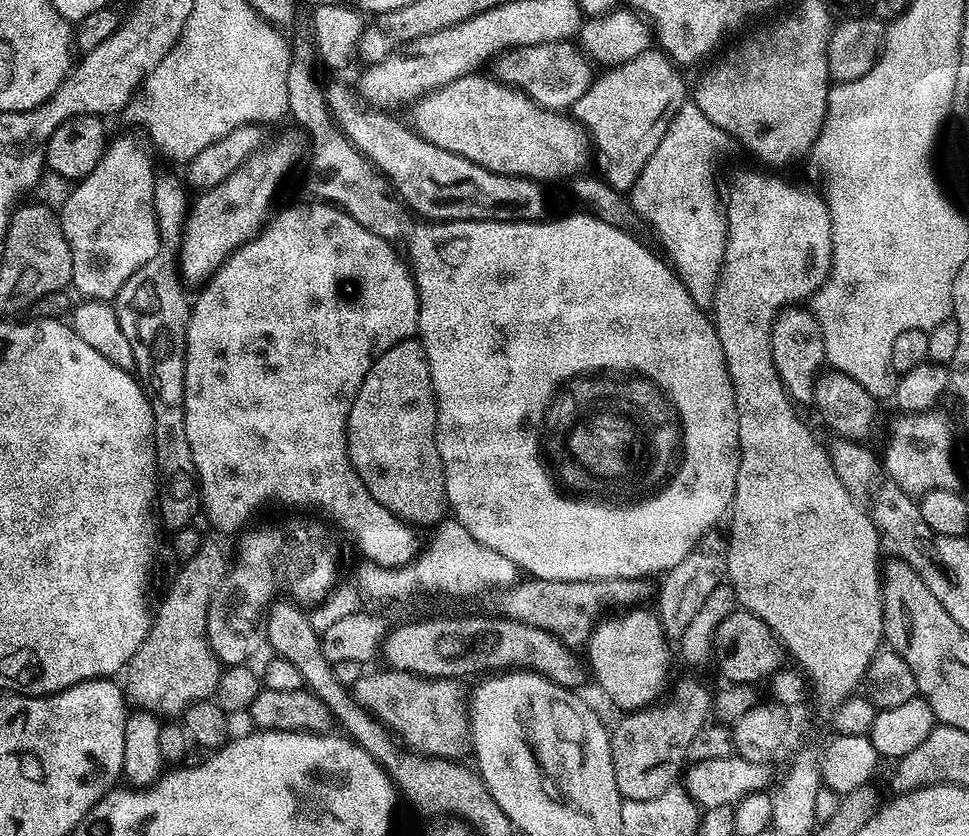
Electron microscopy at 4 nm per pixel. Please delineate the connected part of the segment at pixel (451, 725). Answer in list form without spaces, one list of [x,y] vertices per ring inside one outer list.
[[[383,670],[362,675],[358,682],[351,685],[352,694],[360,692],[358,702],[364,700],[363,708],[375,714],[377,720],[386,725],[411,751],[425,756],[441,758],[464,758],[470,752],[470,700],[464,696],[464,688],[456,678],[433,678],[431,676],[415,676],[412,672]]]

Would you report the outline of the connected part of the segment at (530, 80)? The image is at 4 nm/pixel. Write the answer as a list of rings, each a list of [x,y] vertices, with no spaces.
[[[567,40],[526,46],[522,49],[522,56],[524,60],[500,60],[499,79],[526,92],[543,108],[571,109],[572,105],[578,102],[578,98],[586,94],[586,90],[593,82],[593,61],[586,55],[583,47]]]

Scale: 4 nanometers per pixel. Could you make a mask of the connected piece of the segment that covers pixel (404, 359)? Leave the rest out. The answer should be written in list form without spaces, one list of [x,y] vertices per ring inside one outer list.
[[[419,339],[403,340],[376,357],[348,415],[348,457],[370,494],[402,523],[417,529],[440,523],[446,516],[444,467],[436,441],[436,395],[432,389],[426,350]]]

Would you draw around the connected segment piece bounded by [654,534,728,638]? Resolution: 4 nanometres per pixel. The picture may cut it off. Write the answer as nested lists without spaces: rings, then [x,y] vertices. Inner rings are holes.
[[[709,534],[700,540],[698,544],[678,562],[669,572],[663,573],[664,580],[658,584],[658,595],[655,597],[655,611],[660,618],[660,624],[664,627],[665,633],[669,637],[678,638],[690,626],[694,614],[698,614],[698,609],[706,603],[706,597],[718,587],[725,583],[728,574],[728,550],[723,539],[719,540],[716,534]]]

